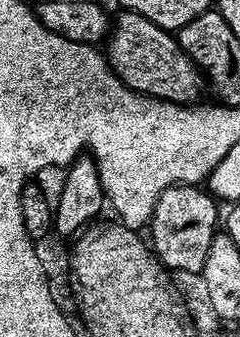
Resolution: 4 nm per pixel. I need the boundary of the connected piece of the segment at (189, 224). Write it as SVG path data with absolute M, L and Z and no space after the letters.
M170 185L156 202L156 210L153 211L153 218L148 225L148 232L152 234L150 244L158 260L169 271L197 275L204 266L204 258L207 257L212 238L216 235L216 224L218 222L219 225L220 222L220 212L218 216L219 205L215 197L202 190L197 185Z

